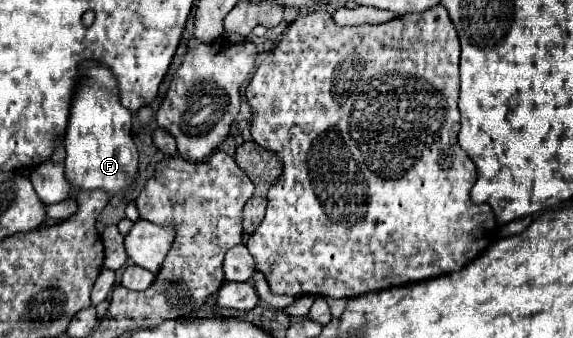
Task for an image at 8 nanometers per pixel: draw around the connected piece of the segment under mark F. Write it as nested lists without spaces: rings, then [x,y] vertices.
[[[89,61],[89,65],[85,65],[85,79],[73,95],[73,109],[69,109],[69,125],[63,141],[67,151],[67,181],[77,191],[103,189],[115,195],[125,191],[137,173],[137,149],[131,139],[133,117],[131,111],[117,101],[117,77],[113,77],[105,65]]]

